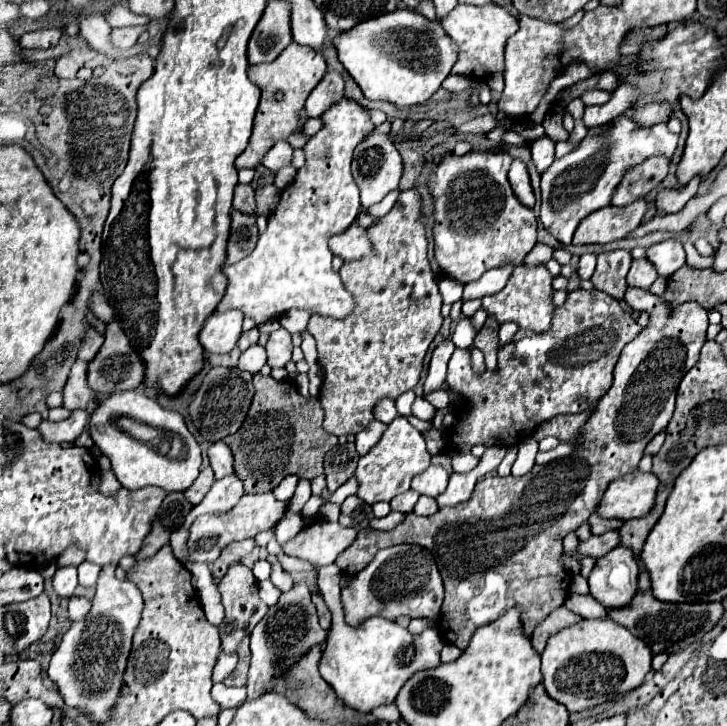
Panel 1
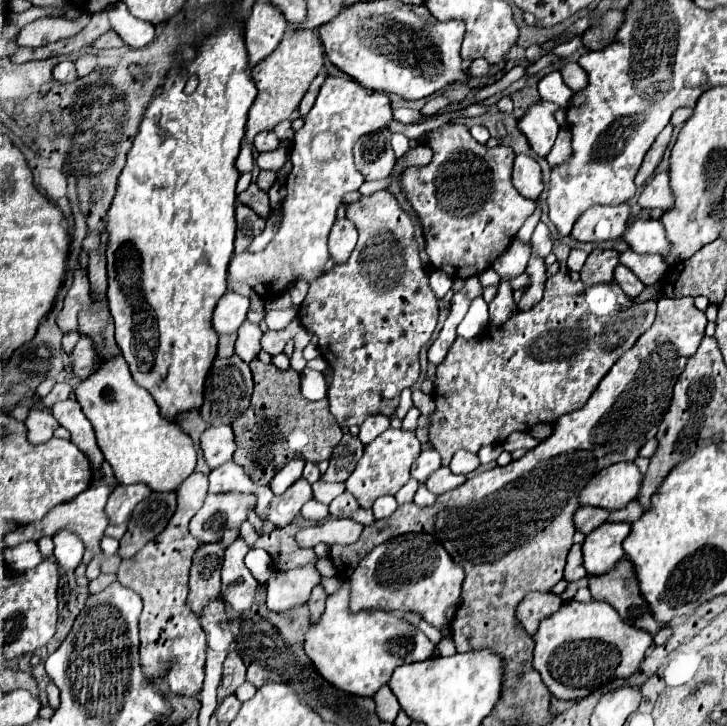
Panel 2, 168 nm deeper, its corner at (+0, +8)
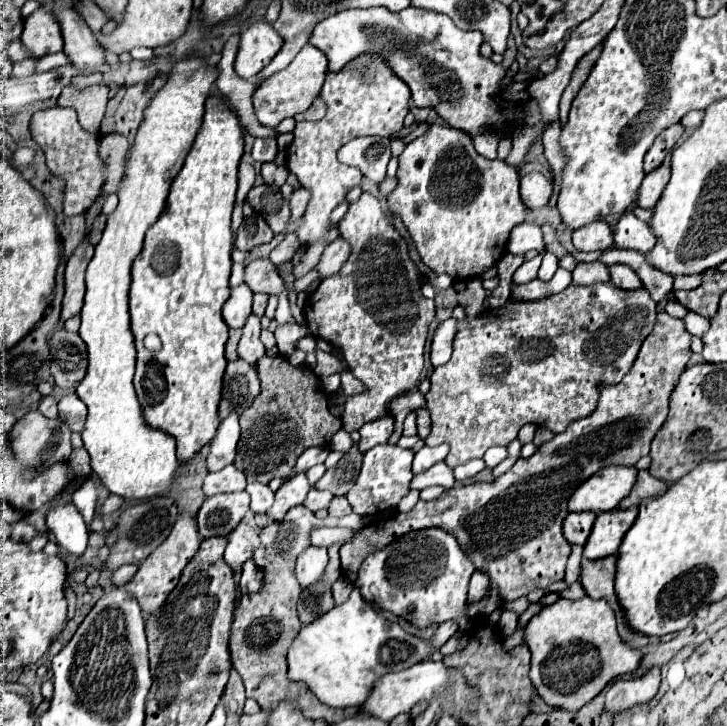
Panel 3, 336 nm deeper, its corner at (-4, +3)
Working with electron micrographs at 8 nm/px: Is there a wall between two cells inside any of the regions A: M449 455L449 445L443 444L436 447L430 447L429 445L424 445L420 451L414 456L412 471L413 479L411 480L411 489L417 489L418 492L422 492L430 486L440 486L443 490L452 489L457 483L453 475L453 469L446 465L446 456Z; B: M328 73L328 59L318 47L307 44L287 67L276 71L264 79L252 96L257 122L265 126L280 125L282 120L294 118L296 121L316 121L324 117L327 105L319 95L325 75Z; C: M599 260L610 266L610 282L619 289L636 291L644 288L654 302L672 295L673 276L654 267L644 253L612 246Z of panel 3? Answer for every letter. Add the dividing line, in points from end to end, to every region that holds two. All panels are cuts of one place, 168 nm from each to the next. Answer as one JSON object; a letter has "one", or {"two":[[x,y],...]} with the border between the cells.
{"A":{"two":[[444,462],[436,462],[426,470],[414,475]]},"B":{"two":[[318,95],[313,99],[308,108],[298,112],[294,117]]},"C":{"two":[[610,266],[616,263],[629,266],[643,287]]}}

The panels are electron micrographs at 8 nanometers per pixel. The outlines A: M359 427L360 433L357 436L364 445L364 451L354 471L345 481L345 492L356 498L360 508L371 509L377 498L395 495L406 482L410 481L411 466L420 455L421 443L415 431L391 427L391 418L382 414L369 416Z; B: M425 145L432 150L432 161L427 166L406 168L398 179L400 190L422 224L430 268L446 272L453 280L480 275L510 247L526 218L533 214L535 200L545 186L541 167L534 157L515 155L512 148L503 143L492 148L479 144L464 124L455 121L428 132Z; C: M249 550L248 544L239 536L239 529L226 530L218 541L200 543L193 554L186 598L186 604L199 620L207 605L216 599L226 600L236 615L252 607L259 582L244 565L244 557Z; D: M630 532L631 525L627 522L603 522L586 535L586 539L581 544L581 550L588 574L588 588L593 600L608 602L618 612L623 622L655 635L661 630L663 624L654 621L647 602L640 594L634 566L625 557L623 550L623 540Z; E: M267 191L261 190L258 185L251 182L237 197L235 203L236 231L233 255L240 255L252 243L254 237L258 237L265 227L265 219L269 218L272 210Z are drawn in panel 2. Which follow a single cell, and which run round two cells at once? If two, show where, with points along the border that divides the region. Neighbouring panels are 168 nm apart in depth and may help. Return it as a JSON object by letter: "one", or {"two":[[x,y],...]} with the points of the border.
{"A":{"two":[[390,427],[384,429],[364,446]]},"B":{"two":[[515,155],[511,173],[513,187],[524,197],[534,201]]},"C":{"two":[[238,535],[225,548],[222,555],[220,566],[221,598]]},"D":{"two":[[624,557],[620,557],[604,573],[588,575]]},"E":{"two":[[237,201],[247,205],[255,213],[265,218]]}}

